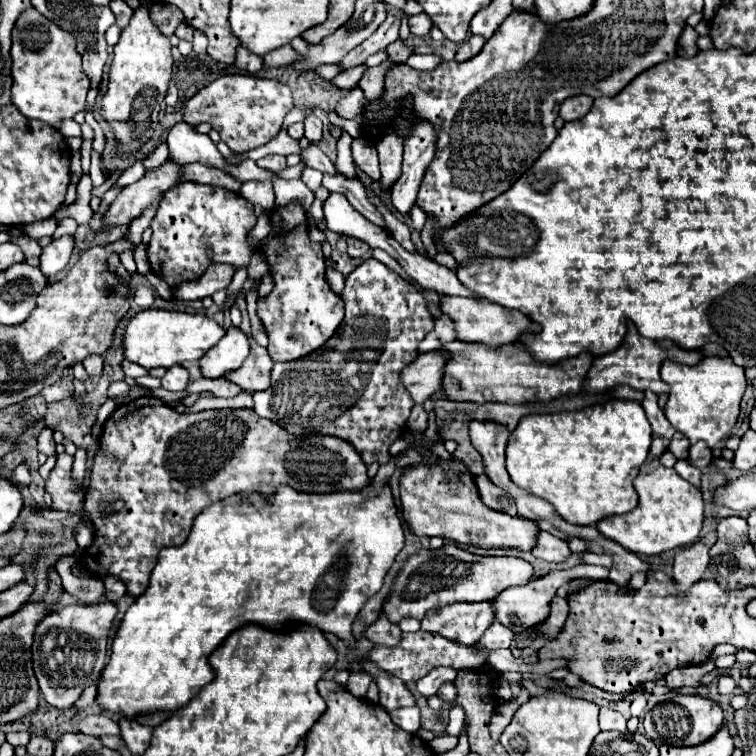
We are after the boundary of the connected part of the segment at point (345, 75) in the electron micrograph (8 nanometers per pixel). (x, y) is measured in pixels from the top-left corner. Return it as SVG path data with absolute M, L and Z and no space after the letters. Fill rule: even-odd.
M362 65L352 67L352 69L346 69L346 71L342 71L340 75L336 75L336 77L332 79L332 83L334 83L336 87L340 87L340 89L354 89L364 71L366 71L366 67L362 67Z

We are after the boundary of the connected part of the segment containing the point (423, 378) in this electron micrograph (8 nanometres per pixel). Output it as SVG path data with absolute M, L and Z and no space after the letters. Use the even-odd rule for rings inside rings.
M436 349L422 353L414 363L402 371L402 383L408 389L414 403L424 403L432 393L442 387L444 365L450 359L448 349Z

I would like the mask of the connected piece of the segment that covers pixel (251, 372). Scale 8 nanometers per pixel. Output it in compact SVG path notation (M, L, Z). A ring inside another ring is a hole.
M247 308L244 315L242 315L242 322L239 327L249 338L250 355L246 357L244 365L238 371L228 373L226 379L240 385L244 391L256 393L256 391L262 391L262 389L266 389L270 385L270 371L272 371L274 361L270 359L268 351L264 347L260 347L253 339Z

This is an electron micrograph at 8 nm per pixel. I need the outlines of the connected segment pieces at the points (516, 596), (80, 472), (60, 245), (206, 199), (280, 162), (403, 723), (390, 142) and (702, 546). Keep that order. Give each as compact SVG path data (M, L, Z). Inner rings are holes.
M578 565L578 567L572 567L567 570L550 571L548 575L540 577L540 579L534 579L526 585L520 585L520 587L510 587L506 589L504 593L500 593L496 599L494 599L494 609L496 609L496 619L502 623L502 625L522 625L524 629L528 627L536 627L538 623L542 623L546 617L548 617L548 611L550 611L550 603L556 595L556 589L559 589L564 582L573 580L576 578L592 577L592 580L605 580L608 579L608 569L604 569L598 565Z
M78 449L74 455L72 466L72 479L81 484L86 476L87 471L87 454L83 449Z
M72 235L52 239L52 243L42 249L40 271L44 271L44 275L48 279L60 275L66 269L68 261L70 261L72 249L74 249L74 237Z
M180 183L164 193L160 209L152 219L150 227L154 233L148 243L150 267L160 269L160 277L170 287L198 279L202 275L200 271L204 271L212 261L228 263L234 269L248 267L254 251L250 251L246 243L246 235L254 227L254 223L254 209L242 195L226 191L222 187ZM206 247L212 247L214 259L208 259ZM172 271L176 271L176 275Z
M270 155L266 159L260 159L258 165L264 167L264 169L270 169L270 171L282 171L286 167L286 157L282 157L282 155Z
M418 707L396 709L396 711L390 713L390 717L392 717L392 721L394 721L400 729L404 729L404 731L408 731L408 733L416 733L416 731L420 729L420 711L418 711Z
M386 133L380 141L376 141L380 171L382 171L380 179L382 191L390 191L402 175L402 143L404 139L398 137L396 133Z
M708 533L698 543L680 549L674 557L674 575L672 581L678 585L678 591L684 593L696 581L702 579L708 567L708 549L716 543L716 533Z

